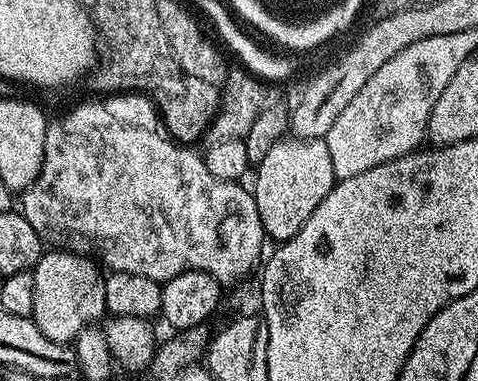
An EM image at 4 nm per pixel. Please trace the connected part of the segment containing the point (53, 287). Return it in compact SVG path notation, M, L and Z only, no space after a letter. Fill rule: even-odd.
M50 249L38 259L38 263L34 267L33 272L35 304L33 306L32 318L37 328L40 329L49 340L69 344L77 338L77 335L83 328L99 322L100 320L98 319L102 315L105 316L107 312L103 283L105 276L93 258L77 255L70 251Z

